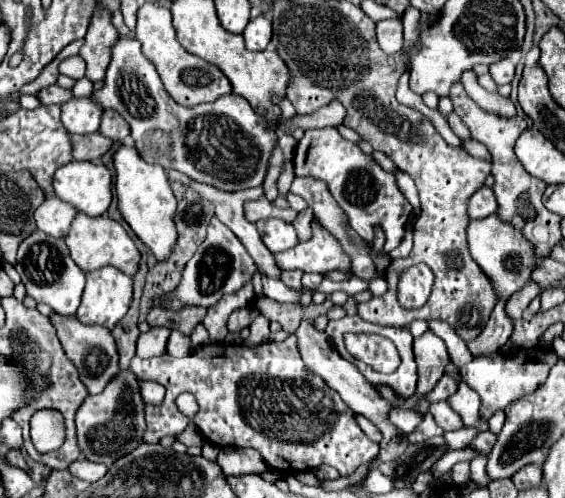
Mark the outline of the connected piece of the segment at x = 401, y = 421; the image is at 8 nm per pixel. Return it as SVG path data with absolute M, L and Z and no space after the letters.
M393 409L393 411L391 411L391 421L393 421L393 425L397 425L405 435L411 433L411 431L419 425L421 419L423 419L421 415L417 415L417 413L413 413L413 411L407 411L407 409Z

